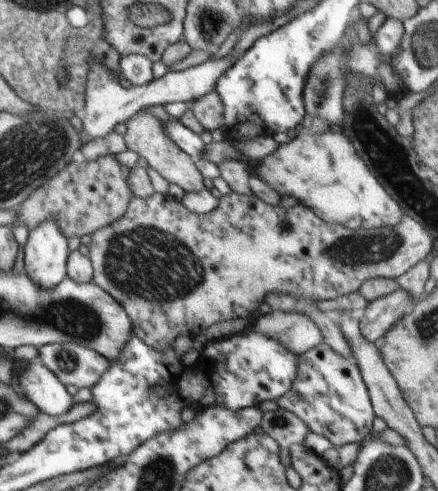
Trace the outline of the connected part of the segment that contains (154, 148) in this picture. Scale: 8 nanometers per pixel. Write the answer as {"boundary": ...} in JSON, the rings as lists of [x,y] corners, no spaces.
{"boundary":[[[143,109],[134,117],[126,121],[127,131],[123,136],[127,150],[134,151],[139,157],[142,156],[149,166],[154,168],[162,178],[166,178],[169,184],[177,184],[184,189],[185,193],[198,192],[205,188],[203,176],[195,165],[195,161],[186,154],[178,145],[170,140],[163,128],[162,121],[153,117]]]}

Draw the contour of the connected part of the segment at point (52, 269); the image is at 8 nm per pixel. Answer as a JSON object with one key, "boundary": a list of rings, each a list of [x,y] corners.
{"boundary":[[[46,218],[44,222],[29,232],[27,242],[23,246],[23,273],[29,275],[40,288],[54,289],[67,276],[67,258],[70,256],[67,239],[52,218]]]}

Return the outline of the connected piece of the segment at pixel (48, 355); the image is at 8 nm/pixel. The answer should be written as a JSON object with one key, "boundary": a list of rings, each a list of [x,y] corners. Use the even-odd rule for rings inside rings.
{"boundary":[[[50,343],[38,348],[40,360],[65,386],[92,389],[109,369],[108,360],[95,350],[69,343]]]}

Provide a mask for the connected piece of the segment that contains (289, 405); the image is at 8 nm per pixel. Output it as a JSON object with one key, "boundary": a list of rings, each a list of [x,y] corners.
{"boundary":[[[321,342],[297,358],[297,370],[291,387],[275,399],[279,408],[297,414],[310,431],[328,438],[336,449],[366,440],[373,431],[372,421],[376,415],[356,362],[342,358]]]}

